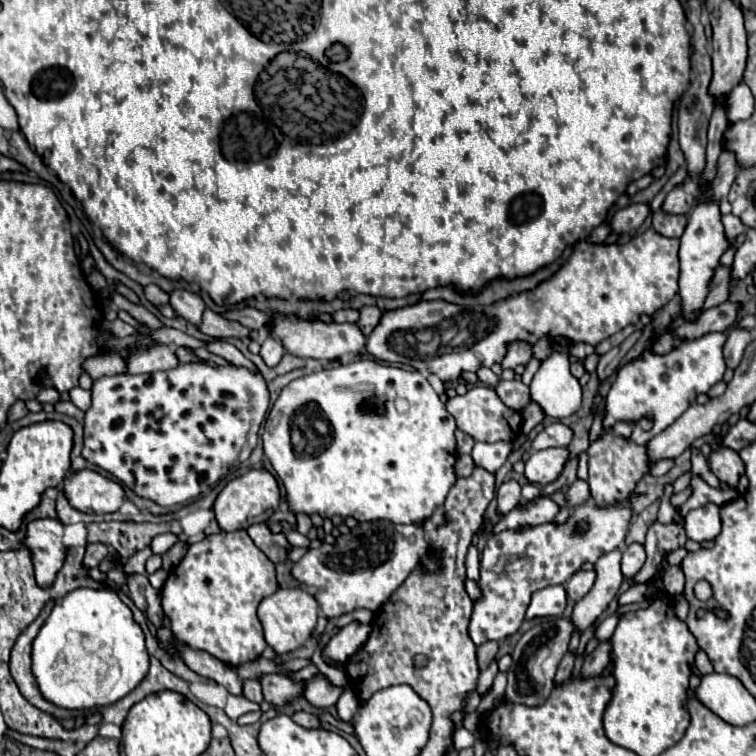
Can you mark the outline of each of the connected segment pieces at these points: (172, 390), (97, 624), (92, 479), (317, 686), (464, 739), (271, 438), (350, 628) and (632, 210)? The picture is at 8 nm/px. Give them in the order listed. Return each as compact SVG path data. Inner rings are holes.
M178 364L178 368L174 370L166 370L166 372L154 372L154 374L120 374L120 376L104 376L100 380L94 380L94 388L92 388L92 406L86 412L84 418L84 448L82 448L82 456L108 470L110 474L114 474L122 484L130 486L138 496L142 498L150 498L162 506L174 506L174 504L182 504L186 500L192 500L200 494L206 494L220 478L224 478L230 470L230 466L234 463L242 463L246 461L258 442L258 430L266 418L268 412L268 402L270 402L270 394L266 388L266 382L262 378L262 374L252 374L246 368L240 366L210 366L210 364Z
M78 588L56 602L56 608L32 644L32 672L46 700L56 706L78 710L112 704L138 686L148 672L148 652L142 628L134 622L130 608L112 590Z
M80 470L72 474L72 478L62 484L62 492L76 510L88 514L116 512L126 500L120 482L94 470Z
M310 678L304 690L304 698L314 706L314 708L330 708L336 704L342 688L332 686L326 678Z
M460 726L460 728L454 732L454 746L456 746L456 748L470 748L472 744L474 744L472 734L470 734L464 726Z
M358 360L358 362L348 364L348 366L338 366L338 368L320 370L320 372L302 376L296 382L290 382L286 388L282 388L278 400L274 402L274 406L272 406L270 414L268 414L262 440L264 440L264 454L270 460L272 468L276 470L278 478L284 484L287 508L292 514L320 514L322 518L332 518L332 516L348 518L348 516L352 516L358 522L390 520L394 524L420 524L420 522L424 522L424 520L428 520L428 518L434 516L434 512L444 504L450 486L454 486L454 482L456 482L456 472L454 472L454 464L456 464L456 438L454 438L454 432L456 432L456 422L448 414L446 406L440 402L438 394L434 392L434 388L426 380L426 376L422 376L416 370L402 370L402 368L396 368L396 366L380 364L376 360ZM394 400L402 400L404 410L398 408L398 404ZM306 404L316 404L318 406L318 410L328 420L328 430L326 432L314 430L314 438L310 438L310 444L302 444L302 448L296 450L294 444L292 444L292 418L294 418L296 410L300 410Z
M358 622L344 626L336 636L330 638L326 648L322 650L322 656L338 662L346 662L366 642L370 630L372 630L370 626L362 626Z
M630 204L622 210L618 210L612 218L612 232L618 232L618 234L624 234L624 232L634 232L638 230L646 216L650 214L650 208L646 204Z

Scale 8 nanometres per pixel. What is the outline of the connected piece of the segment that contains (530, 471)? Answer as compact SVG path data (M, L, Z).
M546 448L546 450L532 452L530 458L526 460L524 474L532 484L544 486L560 476L566 458L570 458L568 448Z

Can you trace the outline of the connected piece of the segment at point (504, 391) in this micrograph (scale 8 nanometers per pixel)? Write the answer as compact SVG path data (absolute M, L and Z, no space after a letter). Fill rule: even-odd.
M500 380L500 384L496 386L496 394L502 398L502 402L506 406L510 406L514 410L522 410L532 402L528 386L522 384L520 380L510 380L510 382Z

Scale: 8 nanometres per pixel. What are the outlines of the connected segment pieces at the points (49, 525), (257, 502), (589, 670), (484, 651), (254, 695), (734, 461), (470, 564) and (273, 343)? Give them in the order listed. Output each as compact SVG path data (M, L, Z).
M34 520L26 528L26 546L34 558L38 586L50 586L54 574L66 560L66 546L62 542L64 524L60 520Z
M250 470L230 480L222 488L212 510L216 514L220 530L234 532L234 530L246 530L258 522L266 522L278 510L278 504L280 504L280 490L276 478L268 470Z
M606 640L606 642L598 644L598 648L584 658L584 664L580 668L580 676L594 678L594 676L602 674L608 668L608 664L610 664L610 642Z
M484 642L478 646L478 666L480 670L486 670L490 666L490 662L496 658L498 652L498 644L496 642Z
M242 680L242 684L244 684L244 696L246 696L248 700L258 702L258 704L264 700L264 696L262 696L262 686L260 686L258 680Z
M726 446L718 448L716 452L710 452L708 462L710 462L710 470L718 476L718 480L728 484L730 488L736 488L740 476L744 476L744 472L746 472L744 462L740 460L738 452L734 452Z
M470 545L468 552L466 554L466 575L469 579L476 582L480 579L480 560L479 551L476 546Z
M266 338L266 340L264 340L264 344L262 344L262 348L260 348L260 358L266 362L268 368L278 366L278 362L282 360L282 354L284 354L282 344L280 344L276 338Z

